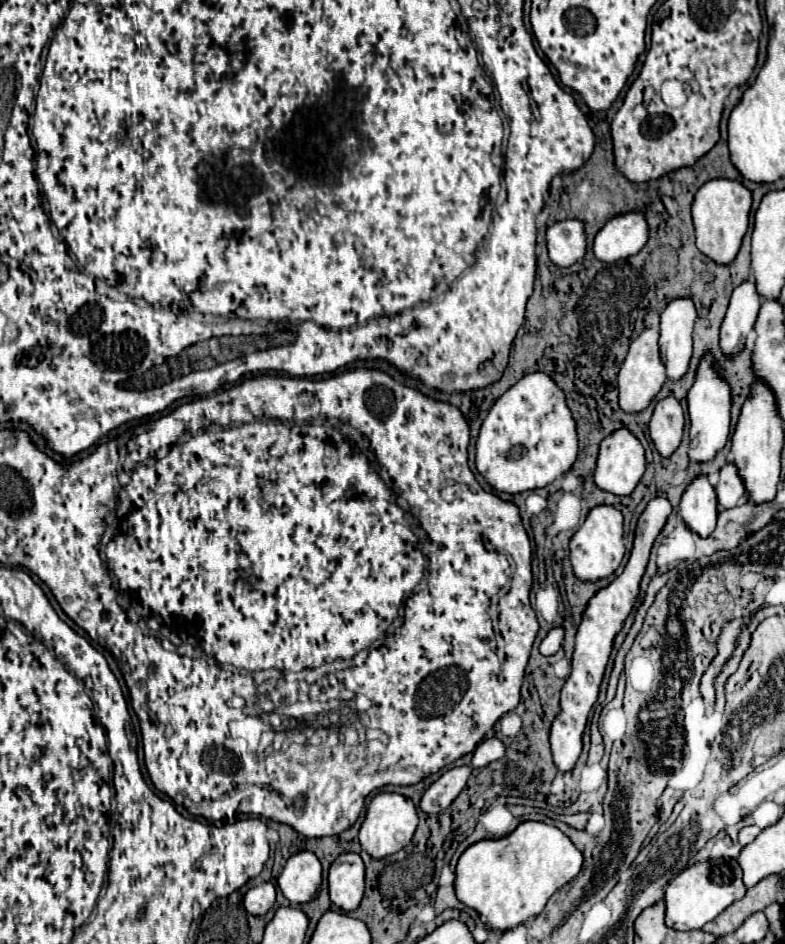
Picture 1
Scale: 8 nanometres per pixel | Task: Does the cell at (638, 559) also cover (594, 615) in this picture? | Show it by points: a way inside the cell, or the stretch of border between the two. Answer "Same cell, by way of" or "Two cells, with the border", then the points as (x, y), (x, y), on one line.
Same cell, by way of (604, 598)

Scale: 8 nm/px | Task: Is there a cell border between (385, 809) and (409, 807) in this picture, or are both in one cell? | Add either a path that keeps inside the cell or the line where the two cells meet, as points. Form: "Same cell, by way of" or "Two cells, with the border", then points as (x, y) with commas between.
Same cell, by way of (397, 809)

